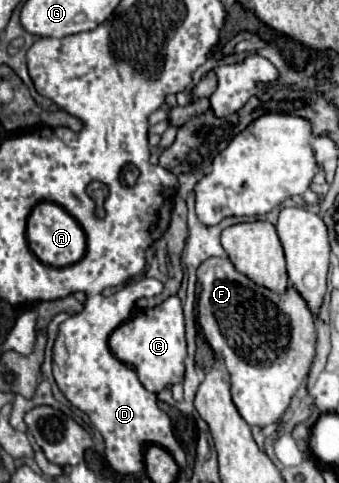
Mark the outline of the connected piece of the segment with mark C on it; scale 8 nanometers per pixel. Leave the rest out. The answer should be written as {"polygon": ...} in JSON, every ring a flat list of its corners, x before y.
{"polygon":[[179,296,167,298,163,304,155,308,145,308,131,320,123,322,109,336,109,348,121,362,135,368,141,384,149,392,161,392,167,386,183,382,187,342,185,342,183,302,179,300]]}

